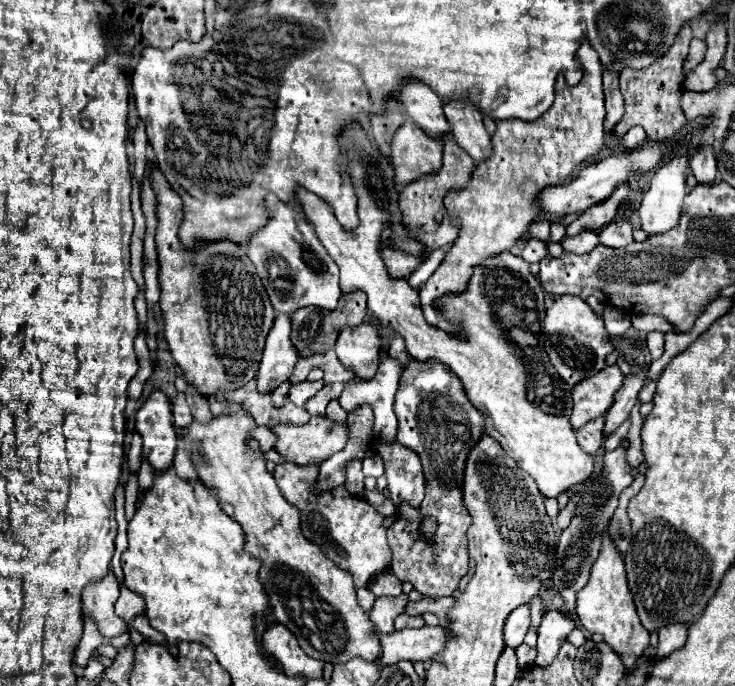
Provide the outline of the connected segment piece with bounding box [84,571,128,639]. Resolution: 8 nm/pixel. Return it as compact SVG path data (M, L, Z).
M112 571L104 577L102 583L98 583L96 587L88 587L88 591L84 591L84 617L94 619L100 635L106 639L114 639L128 629L126 621L114 613L116 599L118 581Z

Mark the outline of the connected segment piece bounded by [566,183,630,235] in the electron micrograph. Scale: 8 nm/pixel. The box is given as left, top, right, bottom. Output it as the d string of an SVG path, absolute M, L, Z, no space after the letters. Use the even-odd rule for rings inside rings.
M620 183L608 199L604 199L598 205L592 205L574 223L570 223L566 227L566 235L578 235L582 231L598 231L606 227L614 219L618 205L628 197L628 193L630 193L630 183Z

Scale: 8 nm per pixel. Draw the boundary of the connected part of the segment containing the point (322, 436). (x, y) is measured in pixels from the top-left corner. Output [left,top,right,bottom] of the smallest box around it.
[272,415,350,465]

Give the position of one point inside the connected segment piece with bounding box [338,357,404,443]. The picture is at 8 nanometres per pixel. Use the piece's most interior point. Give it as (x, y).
(379, 393)

